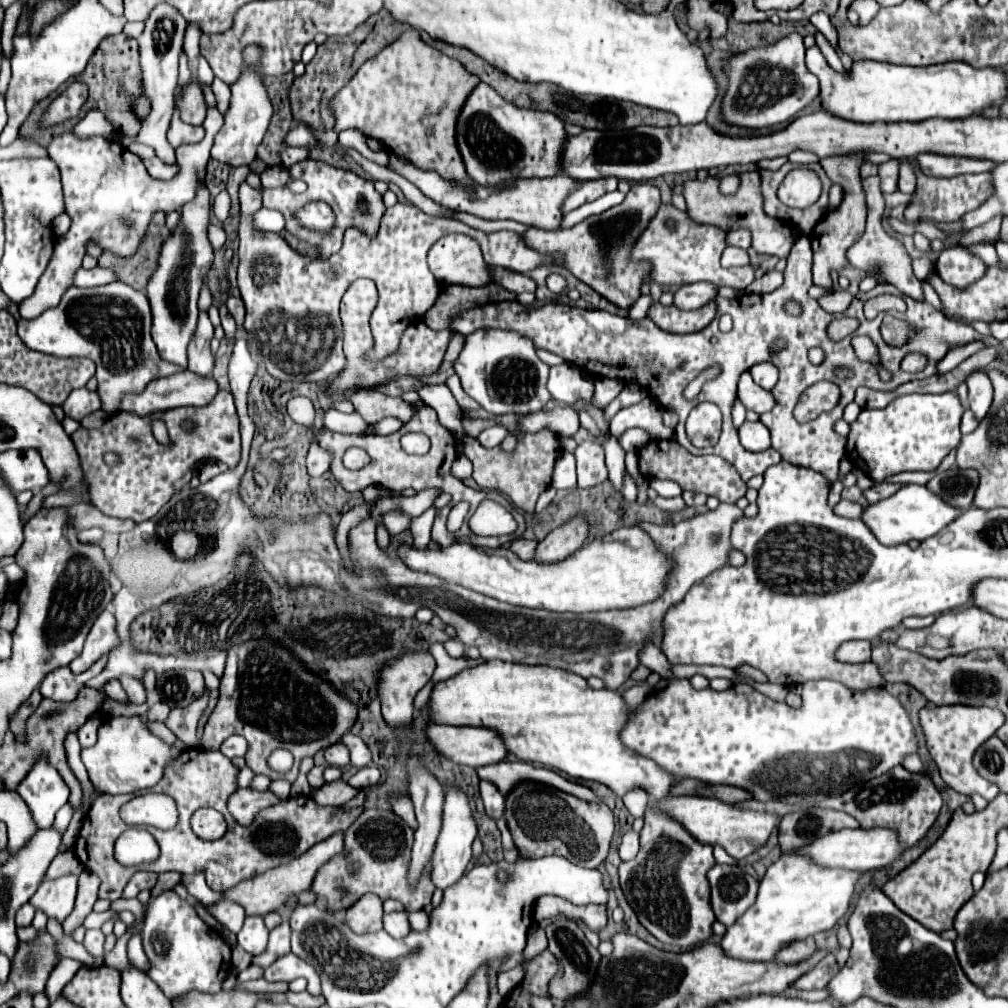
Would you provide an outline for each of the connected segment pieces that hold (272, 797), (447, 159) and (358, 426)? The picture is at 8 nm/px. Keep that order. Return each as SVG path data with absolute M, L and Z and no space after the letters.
M240 788L230 796L228 810L236 818L236 822L240 822L242 826L250 826L256 812L260 812L262 808L274 806L278 802L280 802L280 798L270 790L258 792L254 788Z
M408 30L390 46L386 46L378 56L364 62L360 70L352 76L352 80L334 98L330 98L328 108L336 118L336 132L356 128L364 136L376 138L386 152L408 158L408 162L418 166L420 170L434 170L442 178L448 178L448 182L464 182L468 188L472 188L474 180L470 180L470 176L466 174L466 168L462 166L462 156L458 154L456 120L462 112L462 106L466 104L466 98L472 94L478 82L480 78L468 72L462 62L448 58L440 50L426 44L416 30Z
M326 410L324 412L324 428L340 434L360 434L368 424L362 420L358 414L342 414L336 410Z

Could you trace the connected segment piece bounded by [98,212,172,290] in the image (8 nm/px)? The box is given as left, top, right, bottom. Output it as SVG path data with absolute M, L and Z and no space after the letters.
M156 212L154 220L150 224L150 230L146 232L138 252L132 258L120 258L110 252L102 252L98 258L98 266L102 268L118 268L120 282L126 282L128 286L134 286L136 290L146 290L154 270L158 268L158 256L164 240L172 232L166 226L166 214Z

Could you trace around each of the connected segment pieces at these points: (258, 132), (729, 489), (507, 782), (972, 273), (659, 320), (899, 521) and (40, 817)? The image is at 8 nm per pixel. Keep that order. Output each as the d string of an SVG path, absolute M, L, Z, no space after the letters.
M246 70L232 86L232 98L230 108L224 118L224 126L214 138L212 146L212 158L230 166L244 166L250 164L256 158L256 146L264 138L264 132L268 128L268 122L272 118L272 104L266 94L266 88L262 86L262 78L254 74L254 70Z
M650 440L646 446L642 446L638 450L638 464L640 464L640 474L646 480L650 480L650 478L674 480L680 484L682 490L716 496L720 502L734 504L738 498L742 498L746 494L746 484L740 480L734 466L730 466L724 458L694 456L686 448L678 446L678 442L674 442L674 440Z
M510 760L496 762L490 766L478 768L478 776L480 776L480 780L494 782L502 794L510 794L510 790L516 784L538 782L544 786L552 786L556 790L564 790L566 794L574 794L576 798L582 798L584 802L598 802L598 796L588 786L570 782L554 770L540 768L540 766L534 766L528 762L510 762Z
M956 246L950 250L944 250L940 258L936 260L936 272L944 282L948 282L954 288L966 288L968 284L978 282L982 274L986 274L988 266L982 258L972 254L964 246Z
M656 302L648 310L648 318L658 328L662 328L666 332L674 332L674 334L698 332L698 330L706 328L714 320L714 316L716 316L714 302L708 302L706 306L702 306L698 310L678 310L678 306L674 306L674 304L664 306L664 304Z
M906 484L902 486L894 496L880 500L878 504L872 504L864 510L862 520L866 526L878 536L882 544L902 544L908 540L926 540L934 534L938 534L942 528L946 528L954 518L958 518L962 510L956 506L950 506L948 502L942 502L942 498L936 498L932 490L918 484Z
M38 756L16 792L28 804L40 828L50 828L54 814L68 802L68 788L46 756Z

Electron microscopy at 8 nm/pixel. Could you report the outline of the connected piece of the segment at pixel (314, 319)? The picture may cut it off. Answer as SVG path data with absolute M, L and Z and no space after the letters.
M240 184L240 264L238 264L238 288L246 304L246 338L250 350L262 356L266 370L282 382L326 382L338 376L346 366L342 352L342 324L338 316L340 300L346 288L358 278L370 278L378 286L378 306L372 314L374 346L370 348L370 360L388 358L398 350L404 330L422 320L426 310L436 302L442 292L440 282L428 276L428 250L442 236L462 232L478 240L488 266L502 266L514 272L526 272L548 262L546 256L524 246L516 232L492 232L474 230L458 220L428 216L414 204L396 204L386 210L380 222L378 236L368 238L358 228L344 232L344 244L340 252L328 260L310 260L294 252L280 234L258 234L252 228L252 214L262 208L260 194L248 184Z

